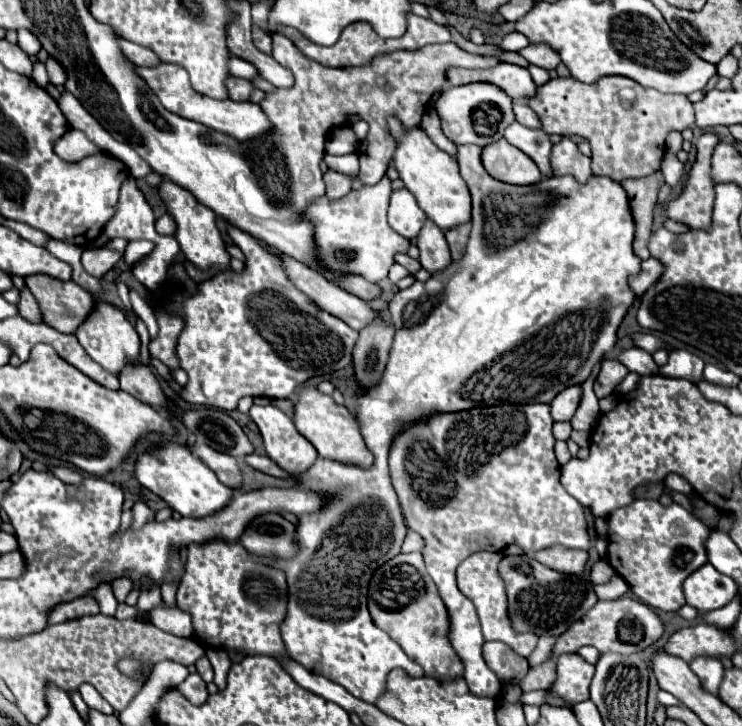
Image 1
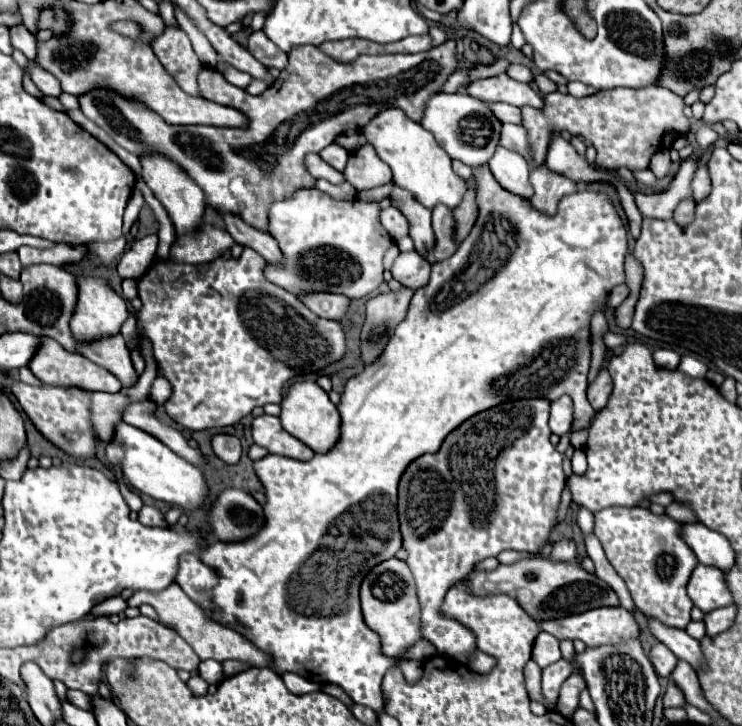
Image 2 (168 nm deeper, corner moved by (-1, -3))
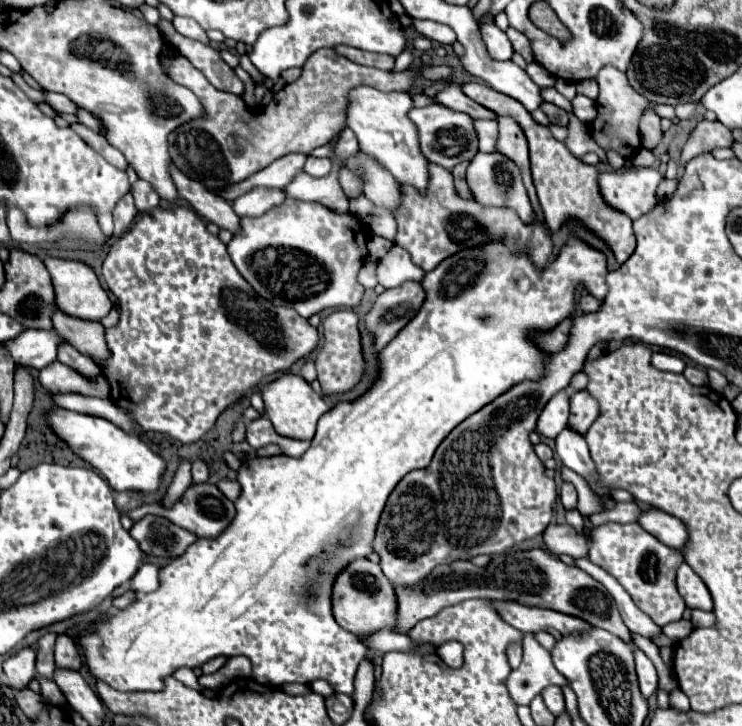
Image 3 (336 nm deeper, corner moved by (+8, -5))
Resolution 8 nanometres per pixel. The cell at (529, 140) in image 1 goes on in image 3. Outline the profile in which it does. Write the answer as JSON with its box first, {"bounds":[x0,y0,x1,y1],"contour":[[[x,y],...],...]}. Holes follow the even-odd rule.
{"bounds":[474,121,498,151],"contour":[[[474,121],[478,139],[480,139],[480,151],[496,151],[498,141],[498,121]]]}

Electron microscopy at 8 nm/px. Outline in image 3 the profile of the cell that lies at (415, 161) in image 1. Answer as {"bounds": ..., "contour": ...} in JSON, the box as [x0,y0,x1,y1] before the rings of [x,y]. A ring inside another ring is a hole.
{"bounds":[348,87,430,193],"contour":[[[356,87],[350,91],[348,105],[348,127],[356,133],[360,151],[382,163],[400,185],[410,185],[418,193],[426,193],[428,187],[428,165],[430,161],[418,147],[418,131],[408,119],[408,111],[414,107],[410,93],[382,93],[372,87]]]}

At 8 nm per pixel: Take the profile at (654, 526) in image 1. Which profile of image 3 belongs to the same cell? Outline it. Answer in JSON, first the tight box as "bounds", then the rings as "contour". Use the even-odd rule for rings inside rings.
{"bounds":[588,521,686,627],"contour":[[[606,521],[602,525],[594,525],[588,533],[588,559],[614,575],[630,593],[634,603],[650,615],[656,625],[664,627],[682,619],[686,603],[676,589],[676,569],[684,563],[684,555],[660,543],[654,535],[644,531],[640,523]]]}

